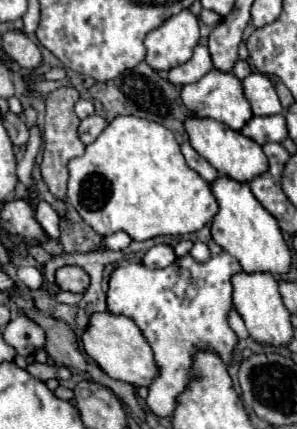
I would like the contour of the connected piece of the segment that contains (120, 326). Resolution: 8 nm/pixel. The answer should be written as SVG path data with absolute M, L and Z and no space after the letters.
M108 311L92 313L82 333L82 347L102 367L106 375L110 375L112 379L130 383L134 387L140 387L140 385L148 387L158 373L150 345L142 337L136 323L124 315L114 315Z

